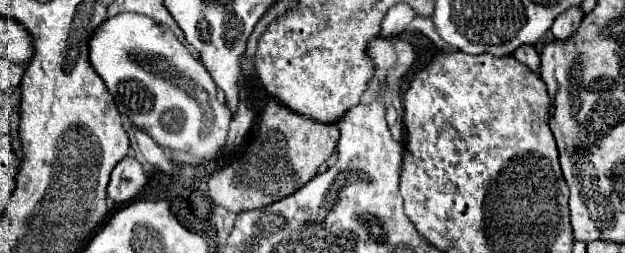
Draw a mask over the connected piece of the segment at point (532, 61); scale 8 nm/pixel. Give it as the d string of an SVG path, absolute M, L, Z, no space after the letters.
M533 46L519 48L519 52L515 54L515 58L517 58L521 64L525 64L529 70L533 70L533 72L537 72L537 70L539 70L541 58L539 58L539 54L535 52L535 48L533 48Z

